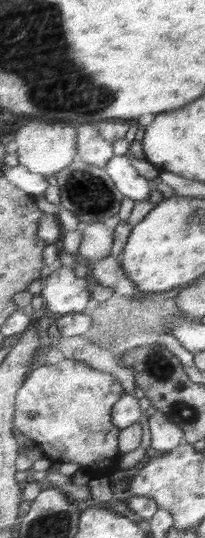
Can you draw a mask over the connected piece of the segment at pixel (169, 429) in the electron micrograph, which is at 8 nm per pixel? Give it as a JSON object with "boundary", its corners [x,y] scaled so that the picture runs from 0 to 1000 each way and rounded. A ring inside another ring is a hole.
{"boundary":[[[766,762],[727,779],[741,805],[741,831],[800,844],[878,831],[902,812],[902,799],[824,779],[785,762]]]}

